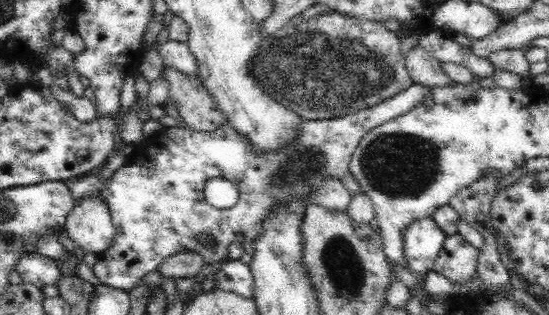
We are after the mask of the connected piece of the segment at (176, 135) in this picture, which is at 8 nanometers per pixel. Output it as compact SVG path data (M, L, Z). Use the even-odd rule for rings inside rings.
M412 83L402 92L395 94L376 104L376 106L348 113L343 117L332 117L328 120L309 120L302 124L299 136L291 142L284 143L275 152L257 154L253 144L243 135L233 130L227 122L222 123L212 132L200 132L187 124L177 124L162 128L150 136L145 136L141 144L134 144L132 153L124 165L114 171L107 179L99 174L88 174L77 178L72 186L74 204L81 199L90 199L99 195L110 208L112 223L116 235L108 251L98 255L98 263L94 266L94 275L102 283L129 291L141 282L148 273L156 271L170 256L185 251L199 253L208 265L229 259L229 251L233 242L256 241L262 232L270 209L288 202L290 198L311 198L311 204L316 204L316 196L320 186L328 179L340 179L349 175L349 162L354 154L359 140L372 128L380 126L397 116L408 112L409 109L423 105L429 99L430 88L422 84ZM225 178L239 190L239 200L232 208L218 211L206 202L203 190L207 180ZM206 234L218 244L214 250L205 248L198 243L198 236Z

